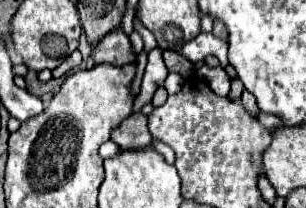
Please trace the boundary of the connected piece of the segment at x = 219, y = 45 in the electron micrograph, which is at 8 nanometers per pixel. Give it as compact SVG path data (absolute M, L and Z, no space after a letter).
M212 32L199 33L199 36L195 36L193 40L189 40L183 48L181 48L181 54L191 60L191 62L199 62L203 60L205 56L213 54L217 56L220 61L220 66L225 68L228 62L228 43L226 40L217 38Z

